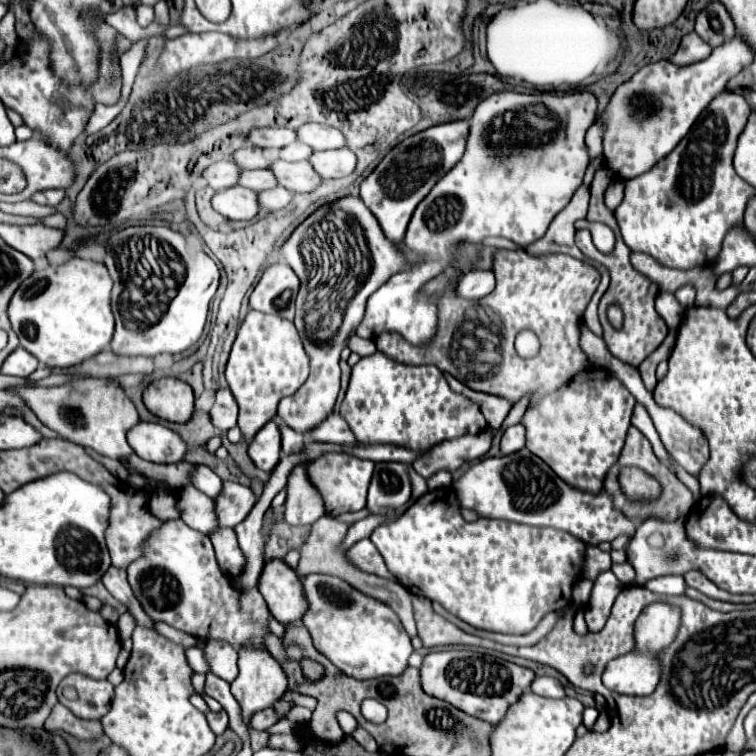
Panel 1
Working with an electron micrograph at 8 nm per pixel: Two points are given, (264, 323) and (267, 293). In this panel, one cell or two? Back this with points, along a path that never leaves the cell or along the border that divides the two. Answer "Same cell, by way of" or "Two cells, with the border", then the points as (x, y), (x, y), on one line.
Two cells, with the border (250, 309), (265, 314), (277, 315), (281, 318), (284, 318), (285, 320), (294, 321)

